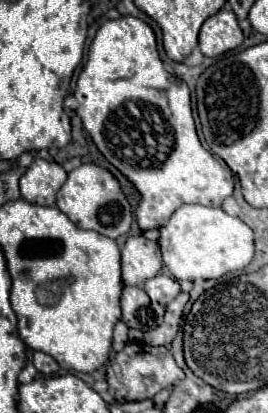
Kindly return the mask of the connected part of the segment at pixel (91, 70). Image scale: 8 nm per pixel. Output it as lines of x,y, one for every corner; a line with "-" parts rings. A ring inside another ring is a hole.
121,17
117,21
105,21
87,55
81,75
75,87
75,99
79,101
77,115
83,121
83,127
103,157
119,169
139,191
141,201
135,209
137,225
147,229
163,227
175,209
185,203
201,203
207,207
221,207
221,203
233,195
235,179
233,173
223,169
219,161
201,145
197,135
193,115
191,115
191,92
185,82
167,73
157,53
157,41
153,29
137,17
-
185,91
185,101
179,101
177,95

